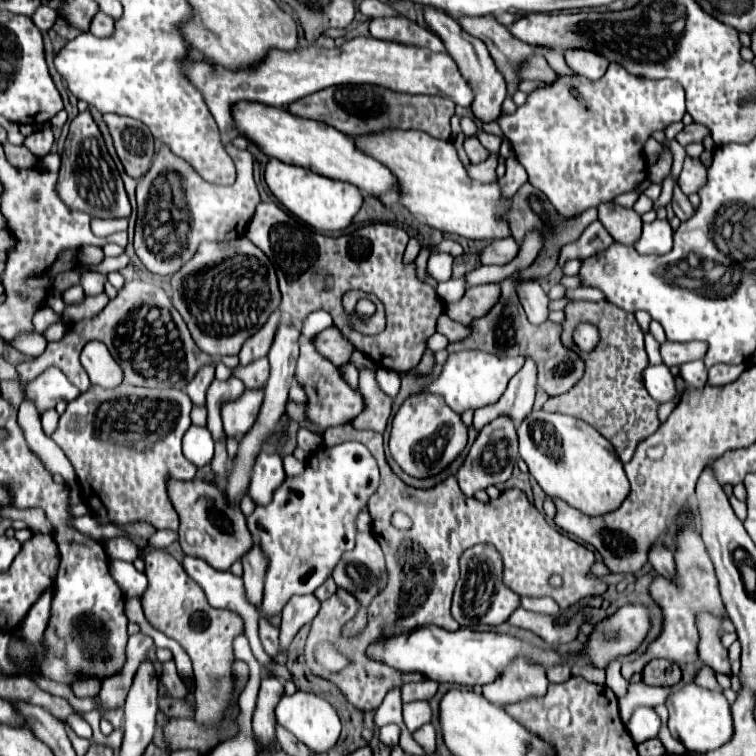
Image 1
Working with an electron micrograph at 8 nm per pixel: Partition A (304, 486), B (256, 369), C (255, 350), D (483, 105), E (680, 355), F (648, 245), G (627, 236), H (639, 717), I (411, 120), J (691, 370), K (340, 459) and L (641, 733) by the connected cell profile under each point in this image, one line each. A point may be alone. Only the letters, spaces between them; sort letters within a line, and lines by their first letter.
A K
B
C
D
E
F
G
H L
I
J

